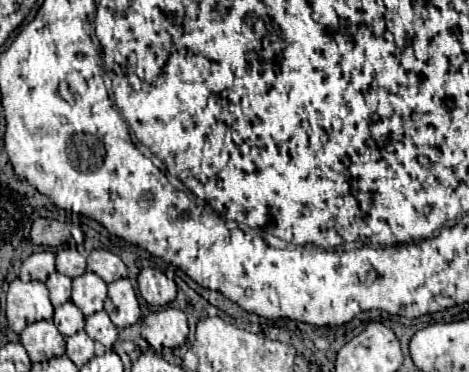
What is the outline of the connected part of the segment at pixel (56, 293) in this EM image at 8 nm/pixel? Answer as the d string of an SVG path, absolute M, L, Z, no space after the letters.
M50 274L48 280L46 280L46 286L50 290L50 300L52 300L52 306L60 306L64 302L70 300L70 290L72 290L72 280L64 274Z

